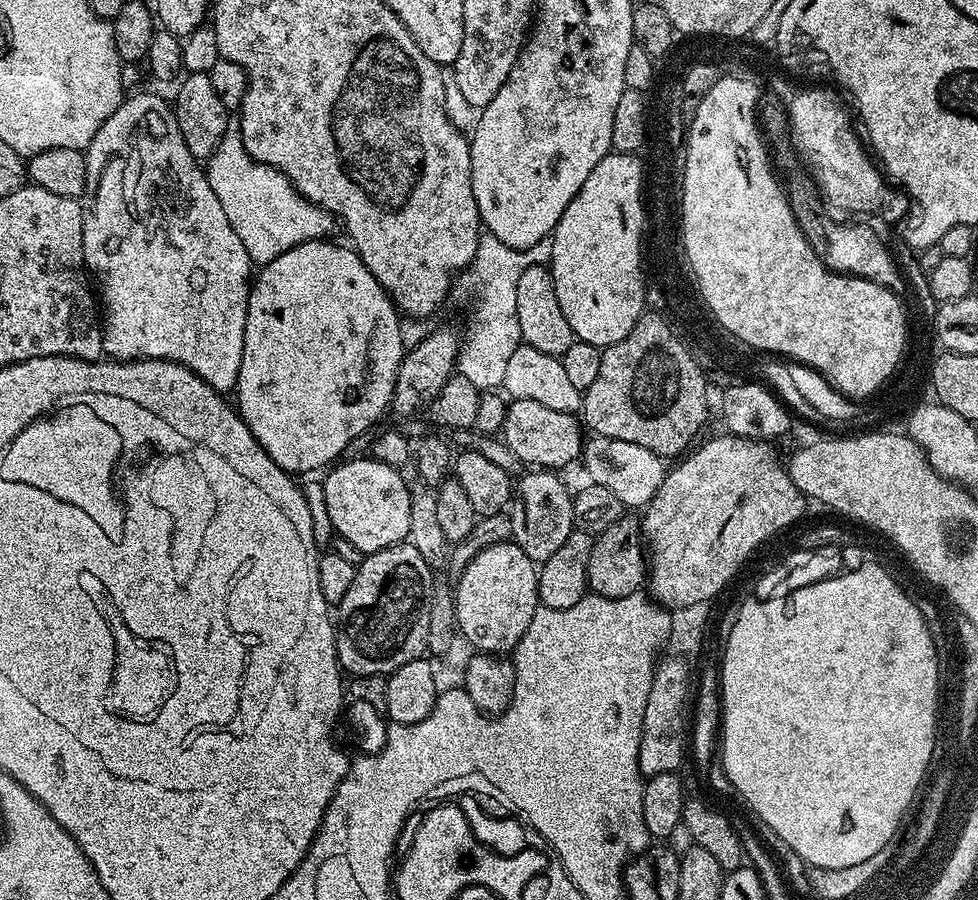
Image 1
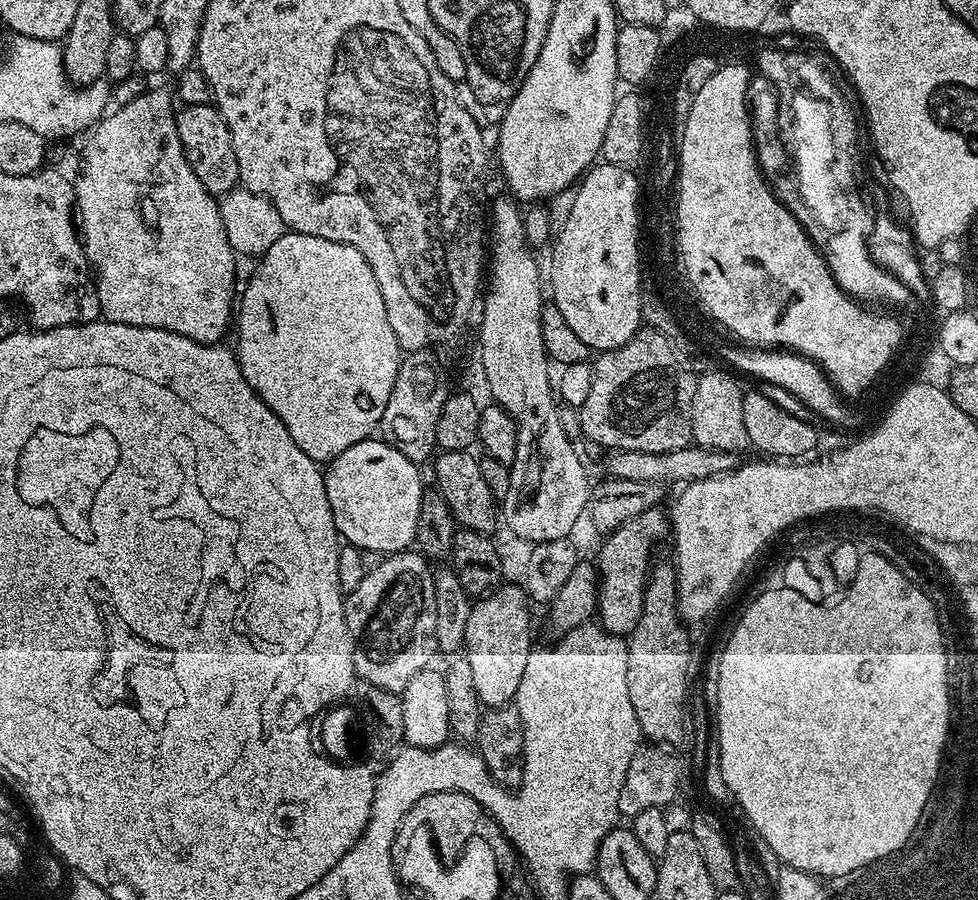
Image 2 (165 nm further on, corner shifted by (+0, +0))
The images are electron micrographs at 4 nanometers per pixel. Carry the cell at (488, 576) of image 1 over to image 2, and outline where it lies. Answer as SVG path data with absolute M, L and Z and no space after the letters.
M509 582L471 605L462 648L470 662L470 671L474 673L478 698L485 709L511 705L518 694L522 673L526 670L528 656L534 647L532 616L528 608L528 593L521 585Z

